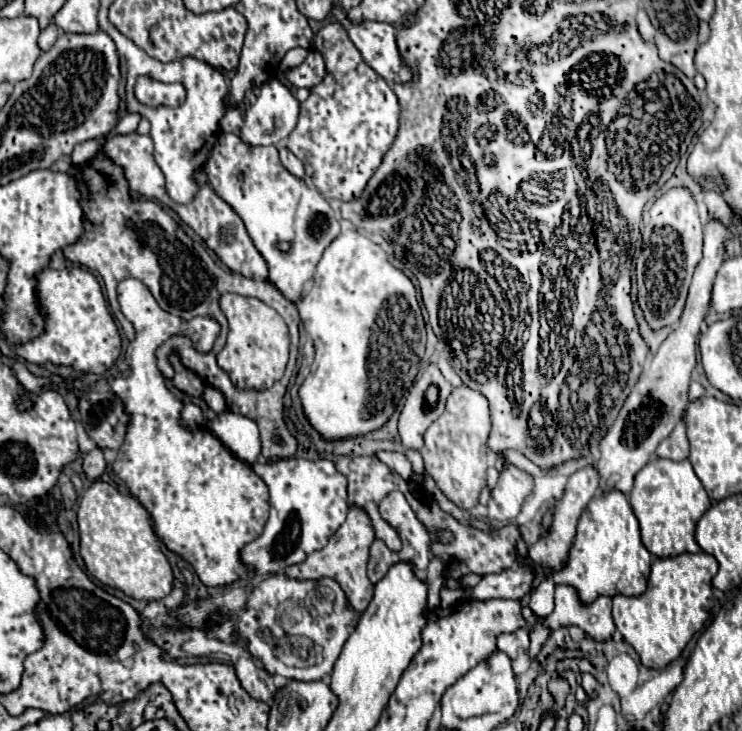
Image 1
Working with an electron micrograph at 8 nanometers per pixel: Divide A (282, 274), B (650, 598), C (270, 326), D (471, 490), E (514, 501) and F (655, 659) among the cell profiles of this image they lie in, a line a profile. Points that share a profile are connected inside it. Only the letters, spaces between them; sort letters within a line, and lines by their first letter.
A
B F
C
D
E

